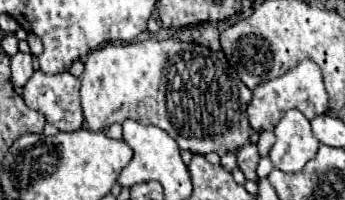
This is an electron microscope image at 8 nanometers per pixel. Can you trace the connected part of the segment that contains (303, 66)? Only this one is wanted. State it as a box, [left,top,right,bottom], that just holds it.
[248,59,328,131]

